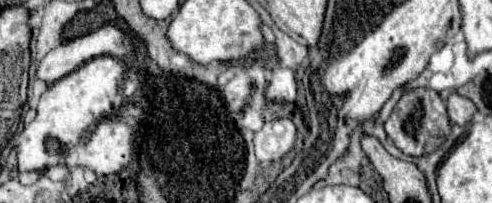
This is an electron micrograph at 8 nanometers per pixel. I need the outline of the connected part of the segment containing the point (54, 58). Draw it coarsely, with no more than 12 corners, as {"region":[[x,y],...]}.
{"region":[[102,25],[56,47],[38,63],[46,85],[92,57],[122,59],[132,51],[126,33]]}

